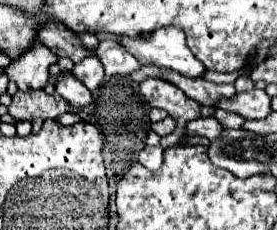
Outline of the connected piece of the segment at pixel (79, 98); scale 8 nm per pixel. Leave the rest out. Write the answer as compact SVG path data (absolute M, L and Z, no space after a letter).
M60 75L60 83L56 85L56 93L62 95L74 109L84 109L92 103L92 95L80 81L72 79L70 75Z

